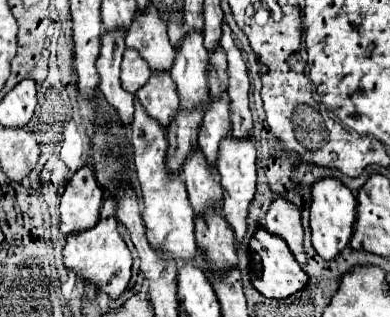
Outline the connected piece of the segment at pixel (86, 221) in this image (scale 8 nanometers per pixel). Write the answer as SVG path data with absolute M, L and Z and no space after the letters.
M84 167L74 173L60 199L60 235L80 233L94 227L100 219L104 191L96 183L94 171Z

